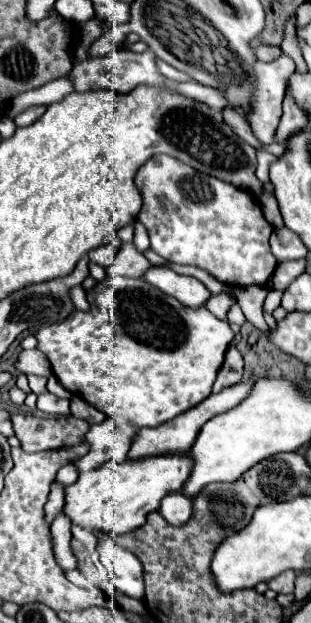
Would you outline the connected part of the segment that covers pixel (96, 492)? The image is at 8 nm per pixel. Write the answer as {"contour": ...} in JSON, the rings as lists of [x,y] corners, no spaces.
{"contour":[[[184,453],[124,463],[108,461],[98,469],[82,473],[76,483],[64,489],[62,513],[72,525],[80,525],[86,531],[126,535],[144,525],[146,515],[160,507],[162,497],[184,485],[184,477],[188,477],[188,457]]]}

